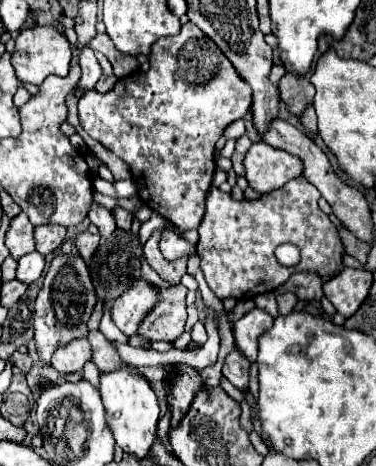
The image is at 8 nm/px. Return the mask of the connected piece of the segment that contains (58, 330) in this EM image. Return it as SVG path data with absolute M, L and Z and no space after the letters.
M56 253L50 269L44 277L44 285L34 303L34 339L40 353L40 359L50 363L52 353L66 345L70 339L86 337L86 323L90 319L92 307L96 303L96 291L90 277L90 269L84 259L66 259L66 255Z

